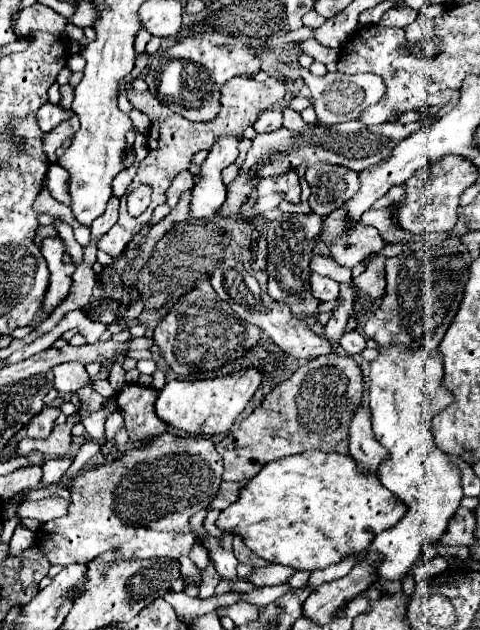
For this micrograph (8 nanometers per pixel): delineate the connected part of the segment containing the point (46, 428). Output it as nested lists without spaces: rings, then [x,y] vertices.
[[[46,407],[42,409],[40,415],[36,415],[28,425],[28,437],[30,439],[46,439],[50,437],[52,433],[52,427],[54,427],[54,419],[60,415],[62,411],[58,407]]]

